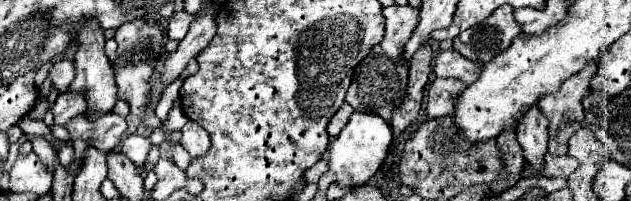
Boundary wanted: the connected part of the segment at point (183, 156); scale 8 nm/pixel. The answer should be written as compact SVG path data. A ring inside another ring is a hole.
M172 145L172 160L184 171L188 167L188 163L191 162L191 157L186 149L182 149L182 145Z

